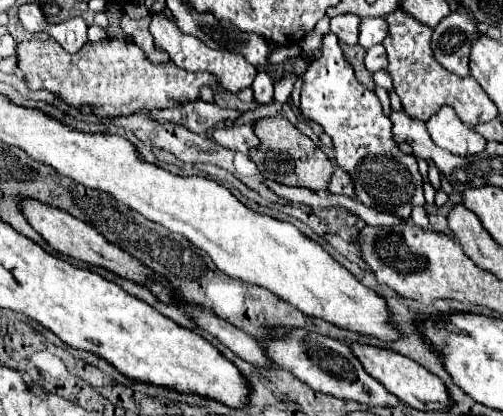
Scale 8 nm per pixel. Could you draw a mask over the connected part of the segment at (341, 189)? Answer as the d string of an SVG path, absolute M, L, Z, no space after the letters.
M341 167L335 169L331 183L329 183L329 193L337 193L337 195L347 195L347 197L355 197L355 189L353 189L353 179L349 177L347 171L343 171Z

